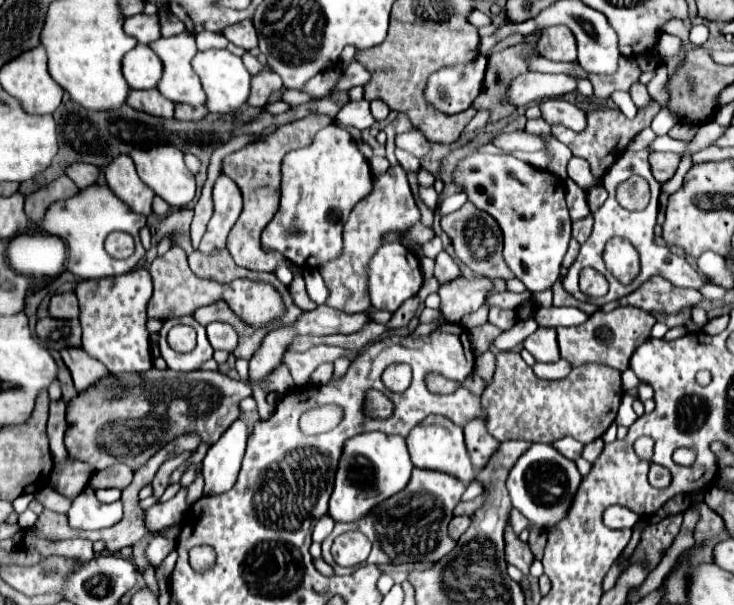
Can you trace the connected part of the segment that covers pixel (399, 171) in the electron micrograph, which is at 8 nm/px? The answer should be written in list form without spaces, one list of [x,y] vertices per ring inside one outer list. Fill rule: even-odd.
[[[401,165],[389,167],[385,175],[379,175],[373,179],[373,191],[367,195],[355,209],[351,211],[351,217],[343,229],[343,251],[337,259],[327,261],[319,267],[321,277],[327,283],[329,297],[325,305],[343,311],[343,313],[363,313],[371,301],[367,301],[367,261],[369,257],[381,247],[383,235],[387,231],[405,231],[415,221],[419,221],[419,209],[415,205],[415,199],[411,195],[405,169]]]

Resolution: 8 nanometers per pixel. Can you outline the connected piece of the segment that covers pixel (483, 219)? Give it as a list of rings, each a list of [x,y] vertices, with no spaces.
[[[465,203],[459,211],[447,215],[441,219],[441,229],[449,235],[449,239],[453,241],[453,247],[455,247],[455,253],[457,257],[469,267],[473,269],[477,275],[481,277],[501,277],[501,279],[511,279],[513,273],[511,269],[507,267],[507,263],[503,261],[503,237],[501,237],[501,229],[497,225],[497,221],[475,209],[475,205],[471,203]]]

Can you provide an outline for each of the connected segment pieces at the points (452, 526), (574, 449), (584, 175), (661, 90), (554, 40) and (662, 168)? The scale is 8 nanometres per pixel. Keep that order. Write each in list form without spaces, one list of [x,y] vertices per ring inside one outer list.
[[[463,515],[463,517],[453,517],[451,519],[451,523],[449,523],[449,535],[457,541],[459,537],[461,537],[461,533],[469,527],[469,517],[467,515]]]
[[[573,437],[557,439],[557,441],[553,443],[553,447],[555,447],[559,453],[563,453],[563,457],[567,457],[567,459],[571,459],[571,461],[579,459],[579,457],[581,457],[581,451],[583,451],[583,443],[575,441]]]
[[[573,157],[567,165],[567,175],[581,187],[581,189],[589,189],[593,185],[601,185],[601,179],[591,177],[591,169],[587,165],[587,161],[583,161],[581,157]]]
[[[661,63],[661,67],[655,71],[653,79],[647,83],[649,95],[651,95],[655,101],[659,101],[659,103],[665,103],[665,101],[667,101],[667,89],[665,89],[667,79],[669,79],[667,67],[665,67],[665,63]]]
[[[547,27],[541,31],[539,39],[539,55],[551,61],[577,61],[577,45],[575,45],[575,37],[571,35],[571,31],[567,27]]]
[[[651,153],[649,155],[649,165],[651,173],[659,183],[665,183],[667,179],[673,177],[679,165],[679,155],[675,153]]]

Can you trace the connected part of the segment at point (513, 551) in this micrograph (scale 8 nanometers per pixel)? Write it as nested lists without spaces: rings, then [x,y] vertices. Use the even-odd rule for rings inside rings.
[[[511,523],[505,527],[505,561],[525,573],[525,579],[521,581],[521,585],[527,585],[527,575],[529,575],[529,565],[533,561],[533,553],[529,549],[529,543],[523,543],[515,535]]]

